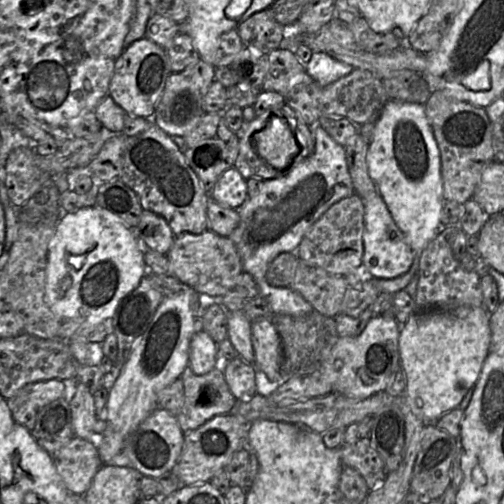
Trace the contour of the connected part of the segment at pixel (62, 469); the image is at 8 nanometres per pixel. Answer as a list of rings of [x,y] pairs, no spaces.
[[[74,437],[52,457],[58,474],[69,492],[84,495],[103,465],[96,446]]]

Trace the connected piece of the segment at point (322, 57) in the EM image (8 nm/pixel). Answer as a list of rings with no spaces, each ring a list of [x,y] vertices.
[[[313,52],[306,64],[307,74],[320,86],[327,86],[348,75],[354,68],[324,52]]]

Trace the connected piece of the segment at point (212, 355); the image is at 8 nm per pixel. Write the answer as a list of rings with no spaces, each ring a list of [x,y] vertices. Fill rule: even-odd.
[[[203,329],[191,338],[188,367],[196,375],[203,375],[218,366],[216,343]]]

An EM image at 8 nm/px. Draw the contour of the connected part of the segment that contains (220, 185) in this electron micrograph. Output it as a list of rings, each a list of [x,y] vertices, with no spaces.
[[[232,166],[217,179],[209,197],[224,207],[238,209],[248,199],[247,180]]]

